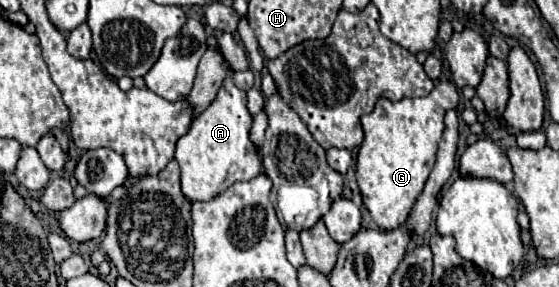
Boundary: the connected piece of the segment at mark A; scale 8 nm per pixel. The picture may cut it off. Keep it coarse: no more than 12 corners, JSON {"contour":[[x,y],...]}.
{"contour":[[227,77],[177,141],[181,191],[209,201],[261,173]]}

